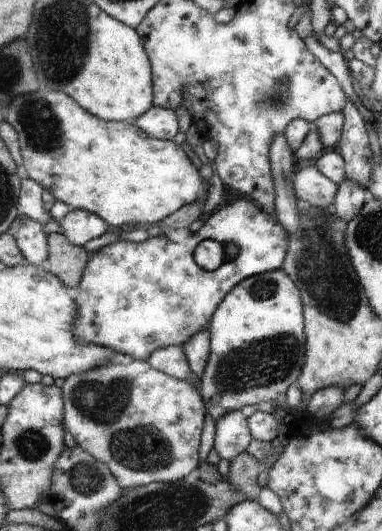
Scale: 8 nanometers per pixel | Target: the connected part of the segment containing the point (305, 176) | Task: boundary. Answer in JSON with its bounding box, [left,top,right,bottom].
[291,166,338,209]

